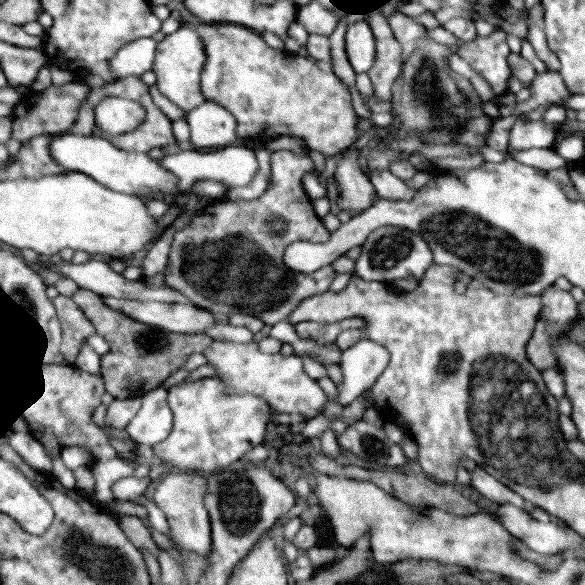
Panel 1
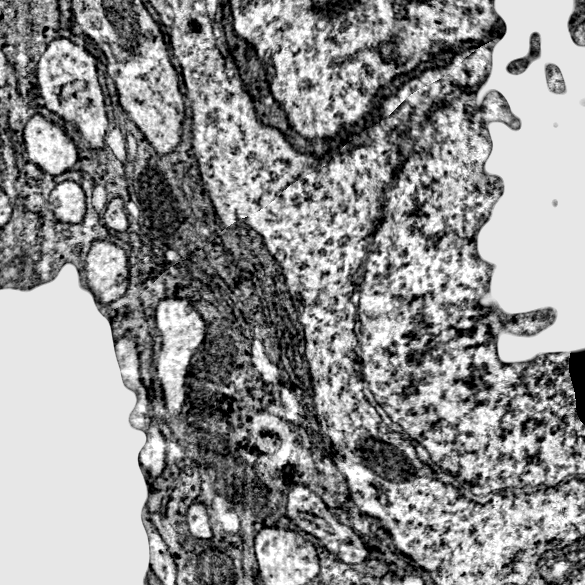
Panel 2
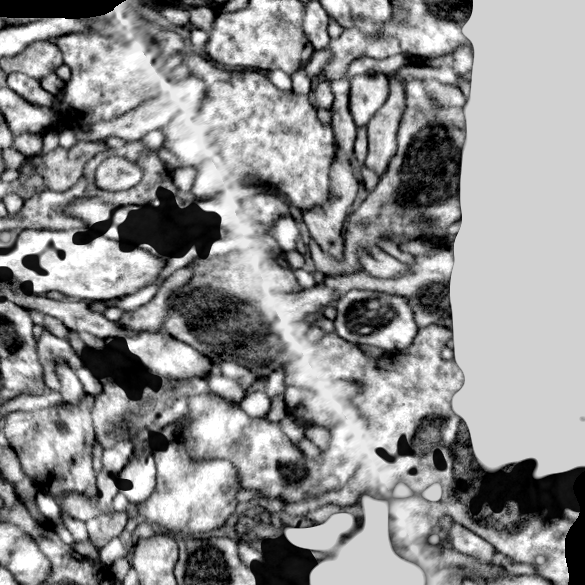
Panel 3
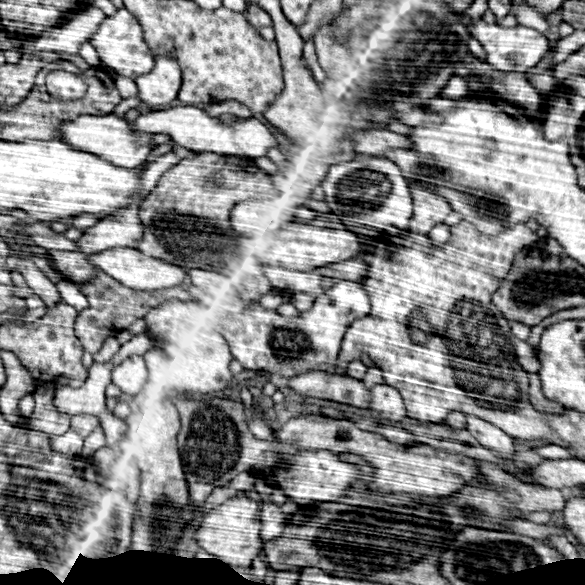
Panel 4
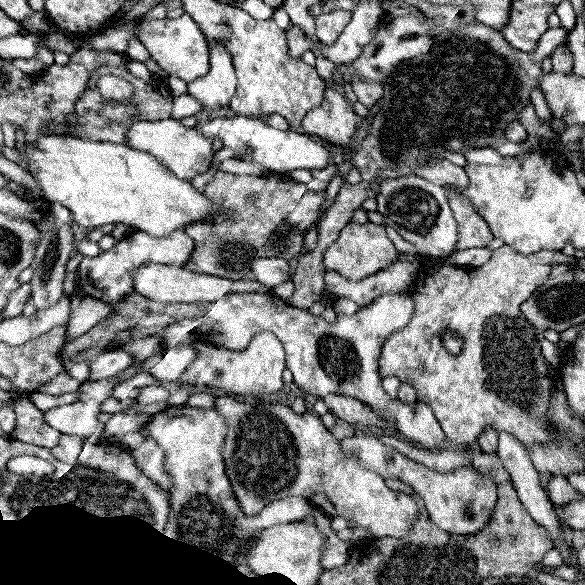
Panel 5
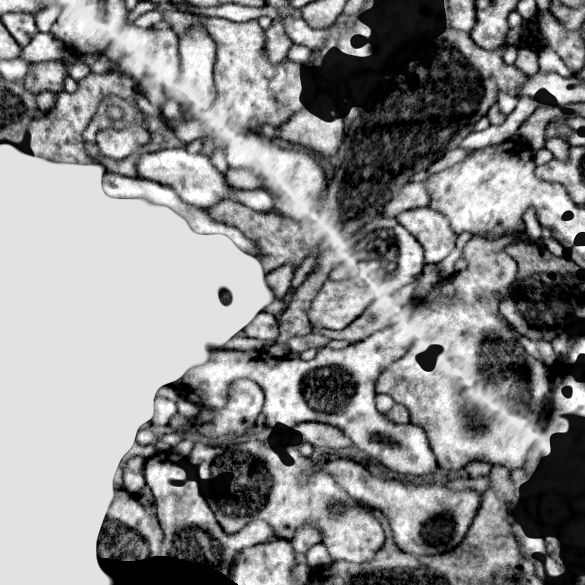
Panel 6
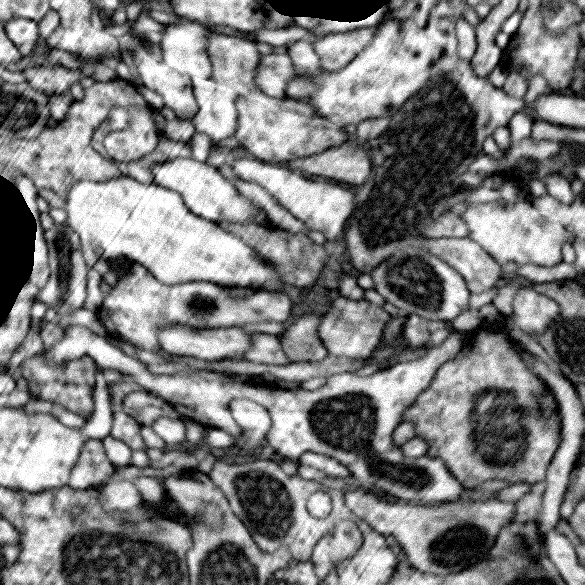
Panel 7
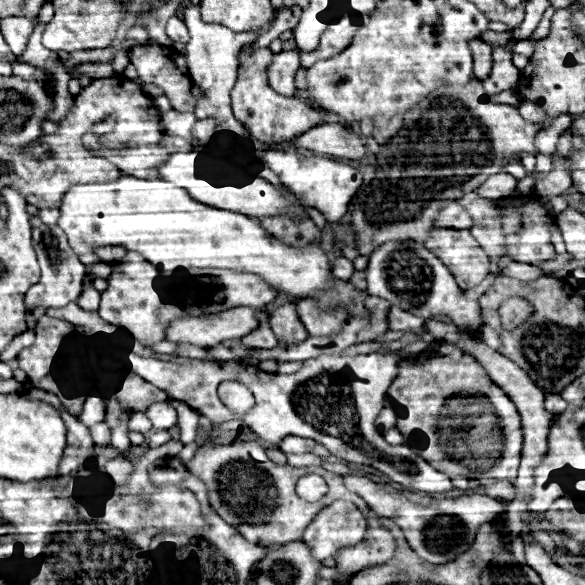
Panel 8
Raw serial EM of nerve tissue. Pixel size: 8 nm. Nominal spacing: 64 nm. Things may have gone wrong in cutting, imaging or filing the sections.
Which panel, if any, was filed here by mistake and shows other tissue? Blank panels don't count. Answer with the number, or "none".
2

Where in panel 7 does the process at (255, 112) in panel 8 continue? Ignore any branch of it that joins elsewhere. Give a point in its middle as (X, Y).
(270, 131)

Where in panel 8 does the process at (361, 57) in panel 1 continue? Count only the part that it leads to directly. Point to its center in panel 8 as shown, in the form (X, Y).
(340, 34)

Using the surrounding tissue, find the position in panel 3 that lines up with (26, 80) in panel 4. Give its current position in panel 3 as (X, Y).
(75, 171)

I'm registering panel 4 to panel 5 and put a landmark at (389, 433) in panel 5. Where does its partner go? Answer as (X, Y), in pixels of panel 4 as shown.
(348, 409)

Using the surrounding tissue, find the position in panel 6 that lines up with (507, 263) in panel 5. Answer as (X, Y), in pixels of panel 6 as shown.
(475, 261)

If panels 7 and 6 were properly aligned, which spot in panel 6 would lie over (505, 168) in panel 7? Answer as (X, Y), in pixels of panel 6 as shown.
(509, 139)

